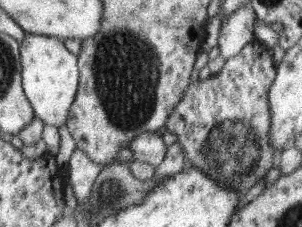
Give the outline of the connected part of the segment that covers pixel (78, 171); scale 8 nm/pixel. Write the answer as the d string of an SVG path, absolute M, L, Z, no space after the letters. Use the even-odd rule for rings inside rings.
M76 148L69 158L70 184L74 188L77 202L83 204L91 195L91 189L104 165L93 162L81 150Z

